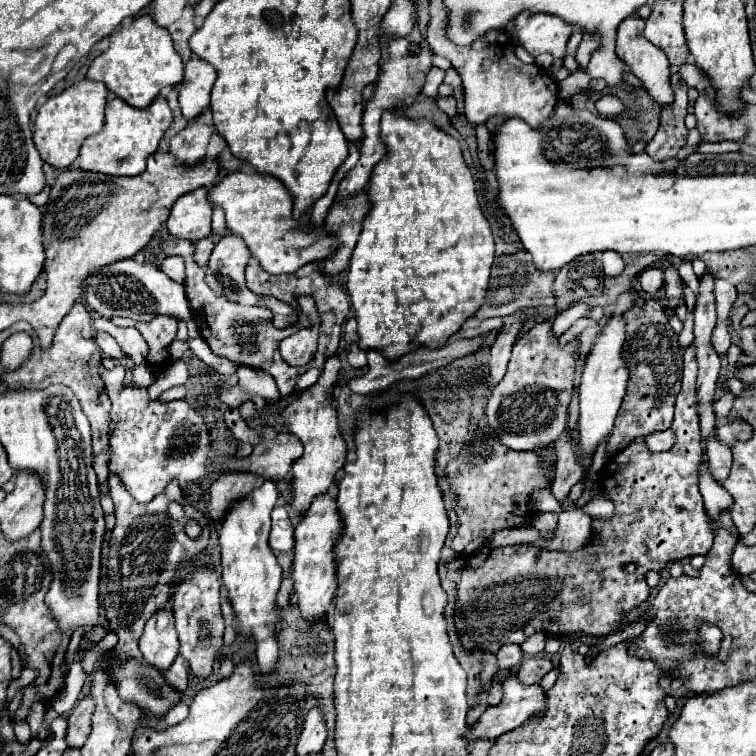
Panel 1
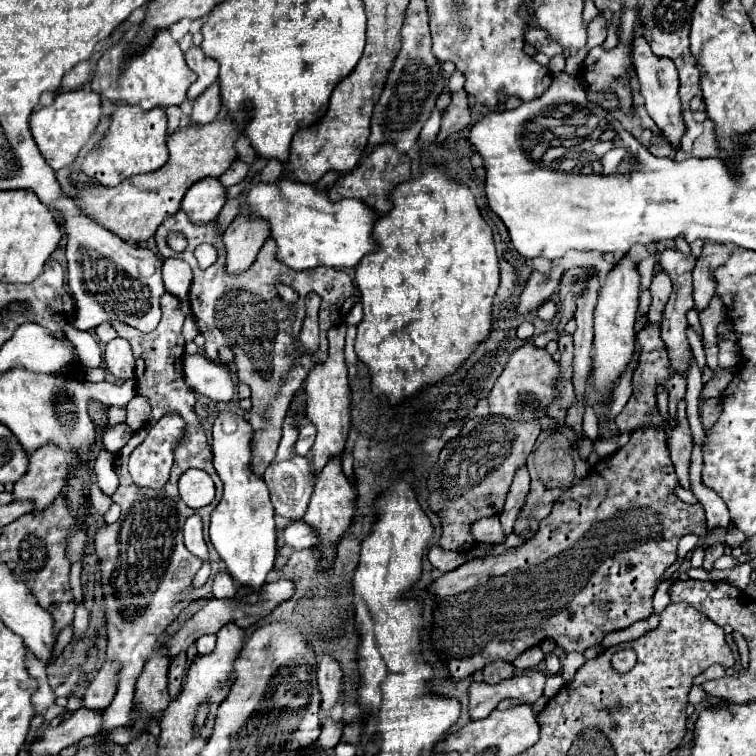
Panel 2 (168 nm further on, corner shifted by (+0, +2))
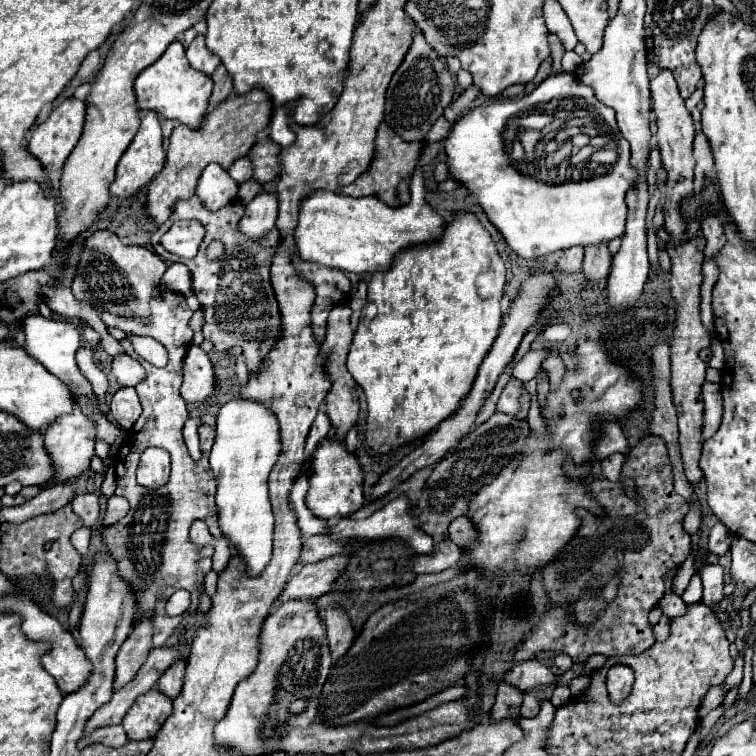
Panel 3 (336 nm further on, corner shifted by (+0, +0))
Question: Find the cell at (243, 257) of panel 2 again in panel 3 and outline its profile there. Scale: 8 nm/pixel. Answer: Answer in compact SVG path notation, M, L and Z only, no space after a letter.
M270 193L256 195L246 205L246 215L240 221L240 231L252 239L268 233L278 217L278 199Z

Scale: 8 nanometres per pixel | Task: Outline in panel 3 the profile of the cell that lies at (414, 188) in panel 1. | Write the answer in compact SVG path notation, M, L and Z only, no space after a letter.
M462 213L456 215L452 223L446 225L446 231L440 241L430 243L430 245L414 245L400 255L396 255L394 265L388 273L372 273L372 279L368 283L367 304L362 310L362 317L348 353L348 371L352 373L354 381L364 389L366 399L368 399L368 419L366 419L366 445L378 453L388 453L392 449L398 449L414 439L420 439L432 431L438 429L438 425L446 419L450 419L458 409L464 397L470 393L472 383L478 375L478 367L492 349L494 339L498 337L498 329L502 325L502 309L500 309L500 299L504 295L504 279L506 277L506 267L498 255L498 249L490 237L490 233L482 227L482 223L476 219L472 213Z

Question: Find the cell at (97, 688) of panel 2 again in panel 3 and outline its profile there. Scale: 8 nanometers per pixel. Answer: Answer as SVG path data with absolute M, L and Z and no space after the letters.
M152 611L144 613L140 623L132 629L126 643L118 651L118 657L116 657L116 687L114 687L114 691L124 687L126 683L130 683L130 679L138 673L138 669L144 665L148 653L152 651L154 627L152 627L150 615L152 615Z

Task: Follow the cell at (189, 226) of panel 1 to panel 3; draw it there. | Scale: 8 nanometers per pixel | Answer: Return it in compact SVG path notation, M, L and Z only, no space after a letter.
M212 163L204 169L196 195L210 211L218 211L238 195L238 183L218 163Z

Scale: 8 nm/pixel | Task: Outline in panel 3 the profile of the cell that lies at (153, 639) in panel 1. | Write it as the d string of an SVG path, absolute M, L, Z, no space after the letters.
M152 689L136 699L136 703L126 713L122 727L126 729L126 735L130 741L142 741L152 739L162 723L172 713L172 701L162 695L160 691Z

